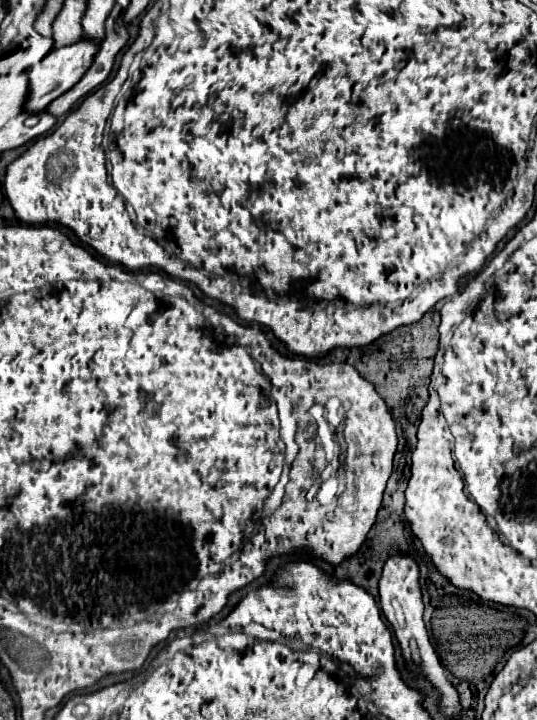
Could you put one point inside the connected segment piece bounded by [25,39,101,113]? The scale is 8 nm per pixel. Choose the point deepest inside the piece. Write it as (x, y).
(59, 71)

